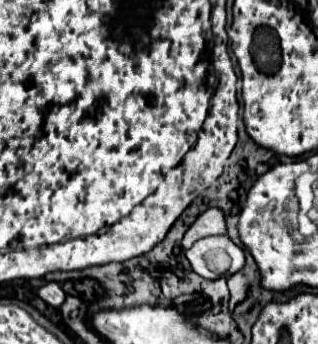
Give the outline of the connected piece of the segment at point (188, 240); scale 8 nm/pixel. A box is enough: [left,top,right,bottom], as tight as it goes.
[182,208,226,250]

